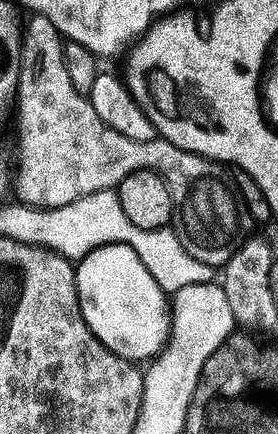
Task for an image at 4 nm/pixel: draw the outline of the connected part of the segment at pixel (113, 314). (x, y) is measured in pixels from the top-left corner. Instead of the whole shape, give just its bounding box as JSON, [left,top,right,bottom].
[76,243,172,365]

